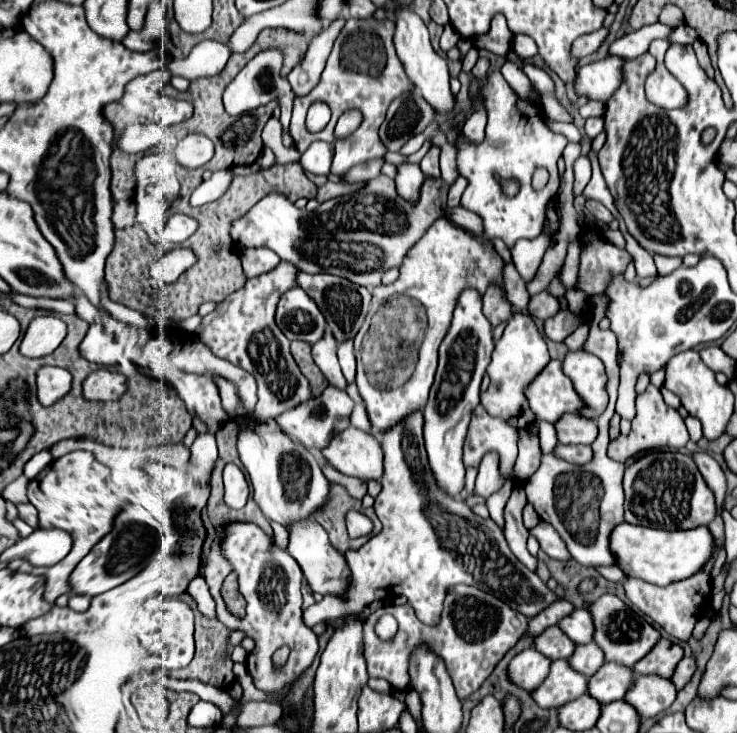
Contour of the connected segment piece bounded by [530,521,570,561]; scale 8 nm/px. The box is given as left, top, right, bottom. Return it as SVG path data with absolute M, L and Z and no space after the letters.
M540 521L532 531L530 535L534 535L540 543L540 549L544 549L552 559L558 559L558 561L568 561L570 559L570 553L562 541L562 537L554 531L552 525Z

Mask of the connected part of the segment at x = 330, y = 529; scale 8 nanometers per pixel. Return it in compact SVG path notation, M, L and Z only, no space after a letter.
M330 483L330 501L326 501L326 505L322 509L316 509L312 513L314 521L318 521L326 533L330 535L330 543L334 545L334 549L338 549L342 553L342 539L348 543L348 547L352 549L358 549L366 537L360 537L360 539L348 539L346 535L346 523L344 523L344 517L350 509L356 509L356 511L362 511L362 501L358 499L352 499L346 491L342 493L342 487L336 485L336 483Z

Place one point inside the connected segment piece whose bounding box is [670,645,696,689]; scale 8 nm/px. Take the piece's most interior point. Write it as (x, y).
(685, 669)

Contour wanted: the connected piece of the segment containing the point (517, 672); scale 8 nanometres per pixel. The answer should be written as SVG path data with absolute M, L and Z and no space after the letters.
M530 647L510 659L508 679L510 683L530 691L530 689L536 689L544 681L544 677L548 675L548 669L550 669L550 659L542 657L542 653Z

